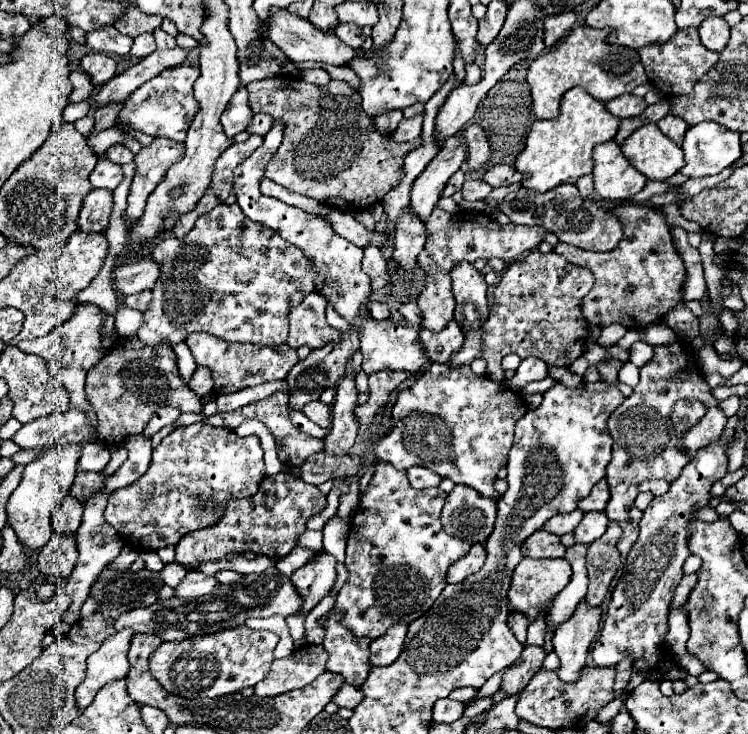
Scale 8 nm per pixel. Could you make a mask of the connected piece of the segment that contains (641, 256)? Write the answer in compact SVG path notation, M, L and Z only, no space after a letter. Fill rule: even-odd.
M633 204L615 206L611 212L621 220L623 228L623 238L611 252L589 252L563 242L553 248L567 262L591 270L595 278L591 292L581 304L583 316L591 326L609 326L617 322L633 330L663 322L665 314L681 302L681 290L687 276L685 264L673 246L665 216L655 208Z

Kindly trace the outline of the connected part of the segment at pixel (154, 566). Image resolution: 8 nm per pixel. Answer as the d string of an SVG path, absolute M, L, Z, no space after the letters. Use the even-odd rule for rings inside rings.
M141 550L141 552L139 552L139 556L143 558L145 566L147 566L149 570L153 570L153 572L161 572L161 570L163 570L163 566L165 566L165 564L159 560L157 552L147 552L147 550Z

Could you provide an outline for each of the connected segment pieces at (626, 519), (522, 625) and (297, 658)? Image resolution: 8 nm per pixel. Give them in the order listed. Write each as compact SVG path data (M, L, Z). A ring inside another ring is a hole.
M677 340L669 346L657 346L653 360L641 368L641 380L635 386L633 394L615 408L607 422L609 432L613 436L613 458L607 466L607 482L611 490L607 516L611 522L617 522L623 530L617 544L621 556L627 556L627 552L635 544L639 520L643 516L639 508L633 506L639 494L639 484L643 480L653 478L663 478L671 482L677 480L679 472L685 468L685 464L693 460L699 448L711 444L711 440L719 440L725 422L727 416L717 408L717 400L711 396L711 388L707 386L707 382L703 382L703 376L695 366L695 354L687 348L687 342ZM681 372L689 372L691 382L681 382ZM677 400L701 400L707 406L707 414L703 416L703 420L683 438L675 436L675 428L669 418L671 408Z
M513 612L511 618L509 618L509 624L511 624L511 630L513 630L513 634L517 636L517 640L519 640L521 644L525 644L527 626L529 626L529 622L525 620L525 616L521 616L519 612Z
M305 644L291 656L275 660L271 672L255 686L257 696L279 696L295 688L311 684L319 674L325 672L327 650L323 646Z

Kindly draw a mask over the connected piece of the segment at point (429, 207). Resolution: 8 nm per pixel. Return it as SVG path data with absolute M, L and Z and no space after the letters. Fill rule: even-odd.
M451 136L445 140L443 148L439 150L439 156L435 156L427 164L423 174L415 180L411 190L411 206L421 220L427 220L427 216L431 216L437 200L441 198L443 188L447 186L447 180L453 176L455 170L461 168L465 156L467 146L461 136Z

